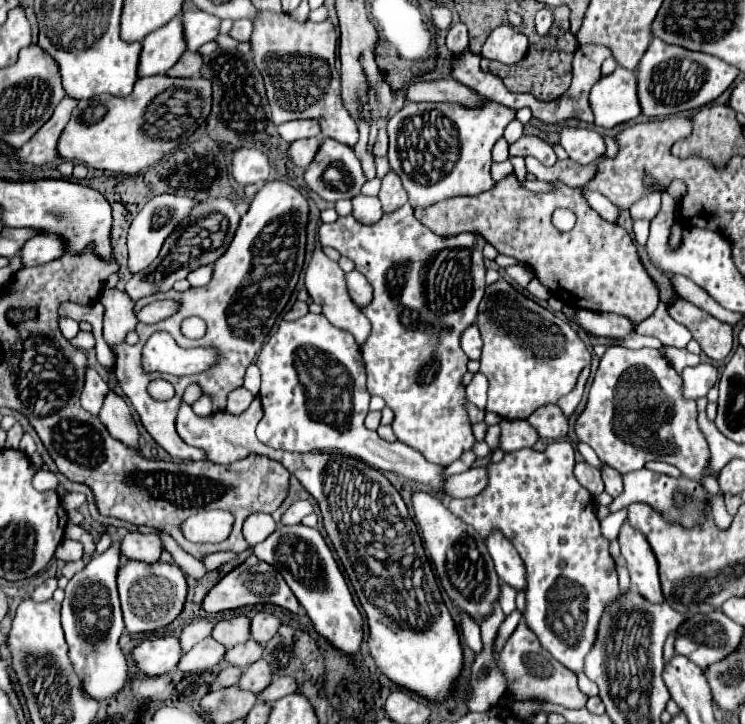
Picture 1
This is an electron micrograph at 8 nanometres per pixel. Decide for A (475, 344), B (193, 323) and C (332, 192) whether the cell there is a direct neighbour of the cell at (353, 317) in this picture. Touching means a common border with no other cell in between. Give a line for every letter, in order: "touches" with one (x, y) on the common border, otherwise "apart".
A: apart
B: apart
C: apart

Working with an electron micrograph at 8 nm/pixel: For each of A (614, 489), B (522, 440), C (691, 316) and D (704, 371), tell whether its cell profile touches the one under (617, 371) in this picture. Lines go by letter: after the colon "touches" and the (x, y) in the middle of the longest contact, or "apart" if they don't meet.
A: touches (614, 468)
B: apart
C: apart
D: touches (681, 390)

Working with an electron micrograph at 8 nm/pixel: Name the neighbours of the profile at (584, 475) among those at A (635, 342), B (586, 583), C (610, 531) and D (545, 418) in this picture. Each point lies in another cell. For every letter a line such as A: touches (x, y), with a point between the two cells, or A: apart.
A: apart
B: touches (580, 482)
C: apart
D: apart

